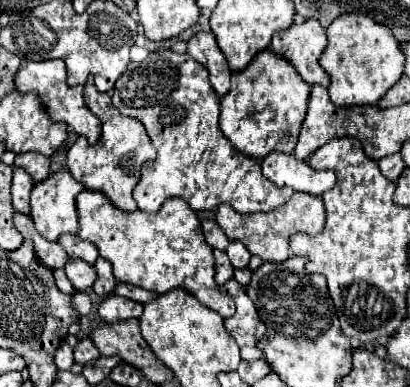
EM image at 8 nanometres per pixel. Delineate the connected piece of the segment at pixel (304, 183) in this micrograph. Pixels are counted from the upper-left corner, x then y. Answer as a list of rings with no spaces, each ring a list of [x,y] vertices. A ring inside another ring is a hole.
[[[272,152],[262,160],[262,174],[276,186],[290,186],[296,192],[322,196],[336,184],[332,170],[314,170],[306,162],[296,160],[294,154]]]

